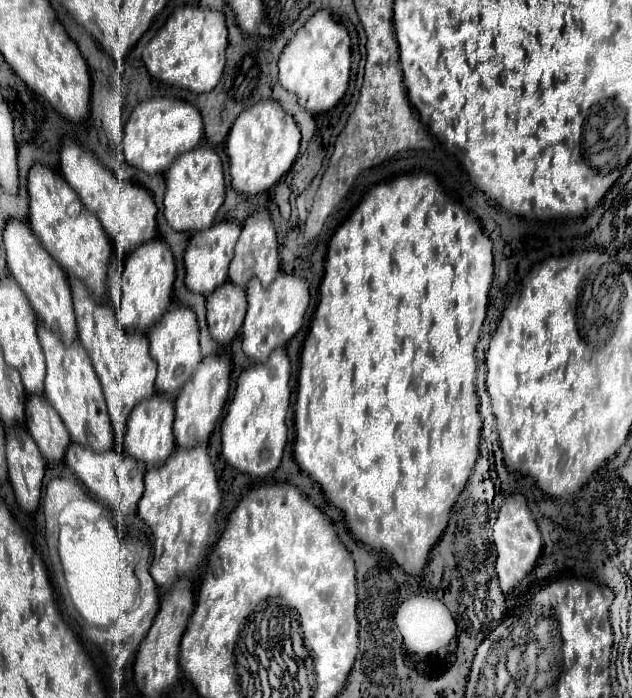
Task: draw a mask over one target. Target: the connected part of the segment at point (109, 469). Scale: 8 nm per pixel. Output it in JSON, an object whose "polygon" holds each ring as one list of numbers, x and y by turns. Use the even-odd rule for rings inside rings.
{"polygon":[[71,443,65,455,65,465,77,475,77,479,87,487,87,491,93,497,109,503,121,517,137,509,137,503,143,495,143,475,145,475,145,465,139,463,137,459,131,459,127,453,119,451,95,453,83,445]]}

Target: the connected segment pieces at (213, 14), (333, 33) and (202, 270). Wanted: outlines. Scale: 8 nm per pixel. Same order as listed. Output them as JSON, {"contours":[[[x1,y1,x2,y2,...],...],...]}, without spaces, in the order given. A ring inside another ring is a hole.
{"contours":[[[179,7,145,47,143,63,147,73,165,85,193,93,207,93,215,89,223,77,225,49,227,27,223,13,203,7]],[[325,9,317,11,291,39,279,59,279,83,297,95,299,105,311,115,331,111,345,95,351,77,351,39,347,29]],[[221,221,215,223,213,227,209,227,207,231,199,231,189,239,189,245,185,249,185,285,191,293,199,293,203,297,209,297,217,287,221,287,223,283,229,281,227,273,229,273,229,263,231,263,231,255,235,251,235,243,239,239,239,225,231,223,231,221]]]}

